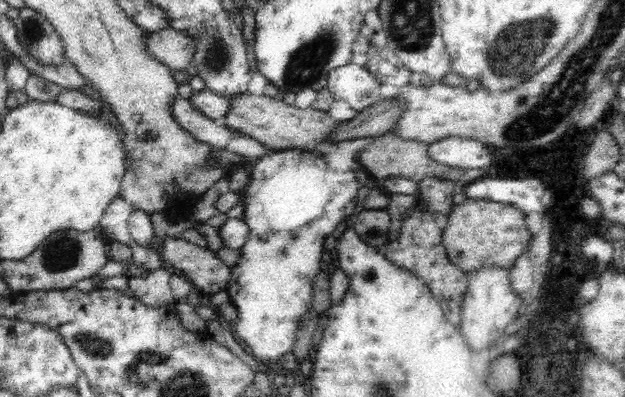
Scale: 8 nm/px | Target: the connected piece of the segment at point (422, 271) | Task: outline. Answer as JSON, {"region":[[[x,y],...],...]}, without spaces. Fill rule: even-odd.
{"region":[[[418,204],[409,211],[401,223],[397,238],[384,247],[382,255],[397,267],[420,278],[428,286],[433,299],[438,301],[448,322],[458,328],[461,325],[461,303],[464,301],[465,291],[468,291],[468,275],[453,265],[447,256],[442,243],[443,230],[436,224],[434,214],[420,207]]]}

